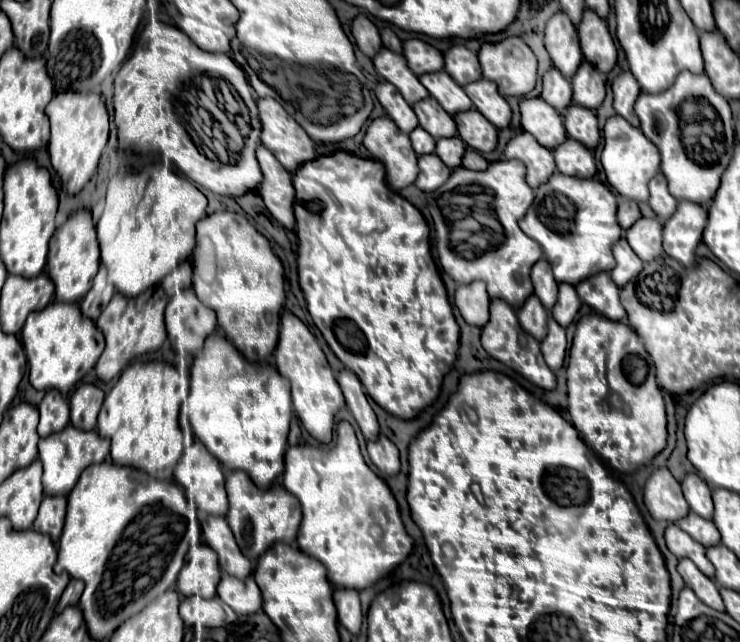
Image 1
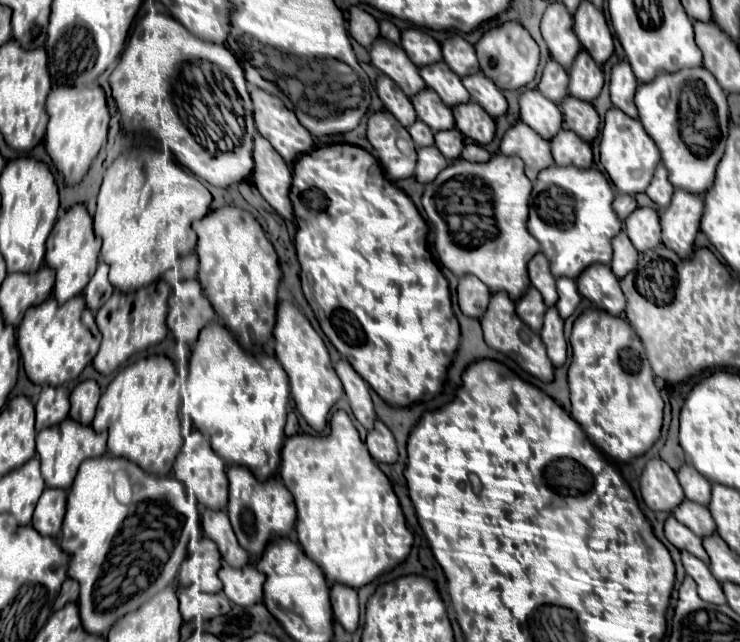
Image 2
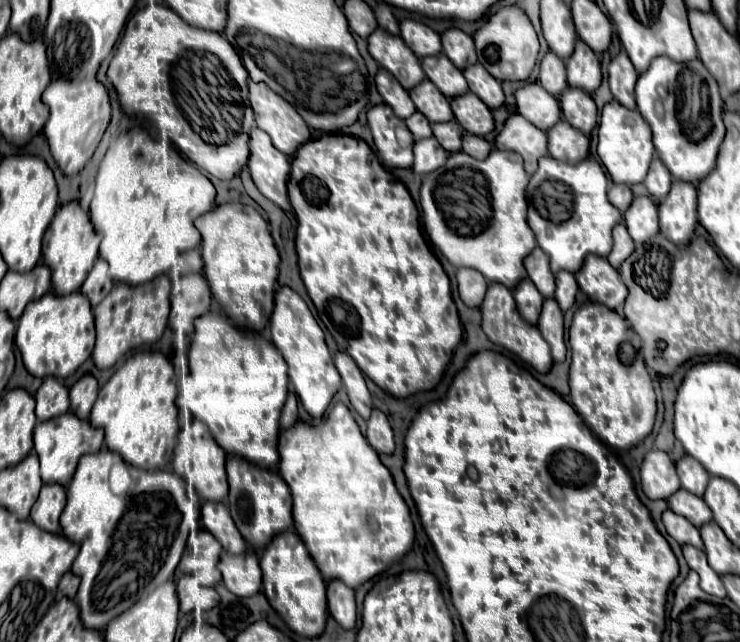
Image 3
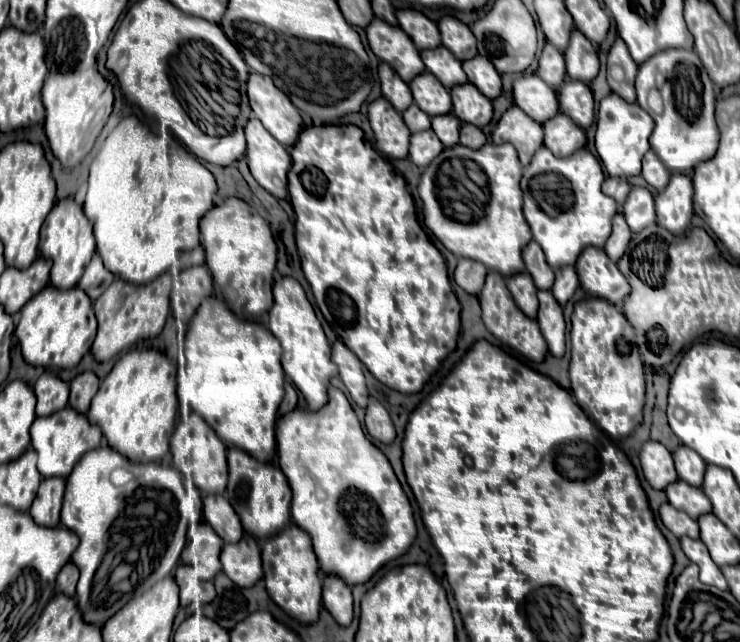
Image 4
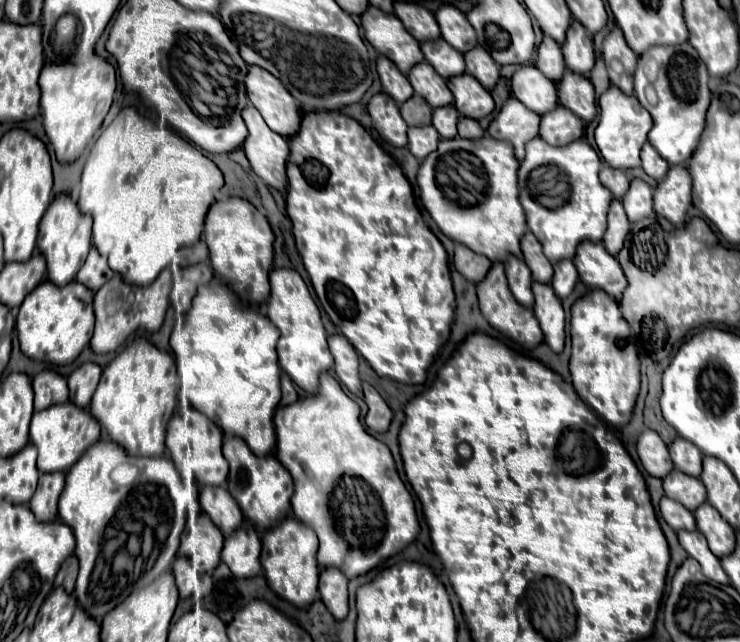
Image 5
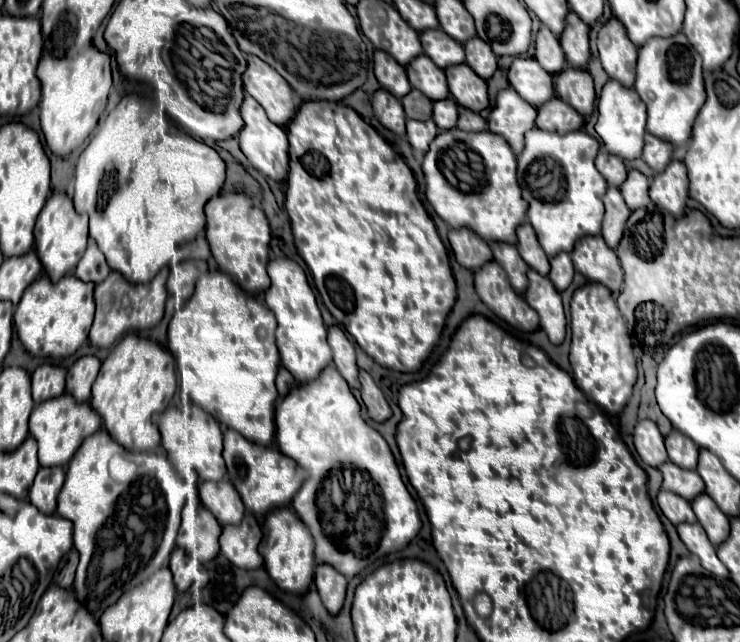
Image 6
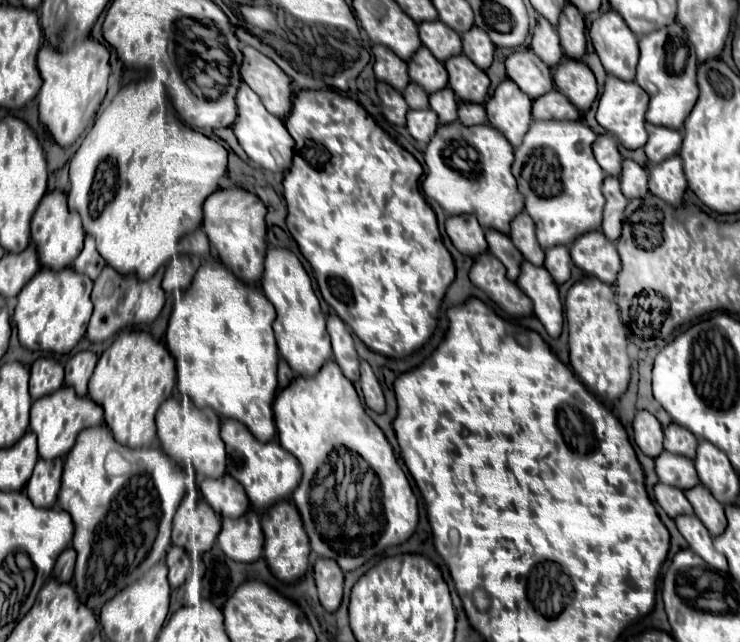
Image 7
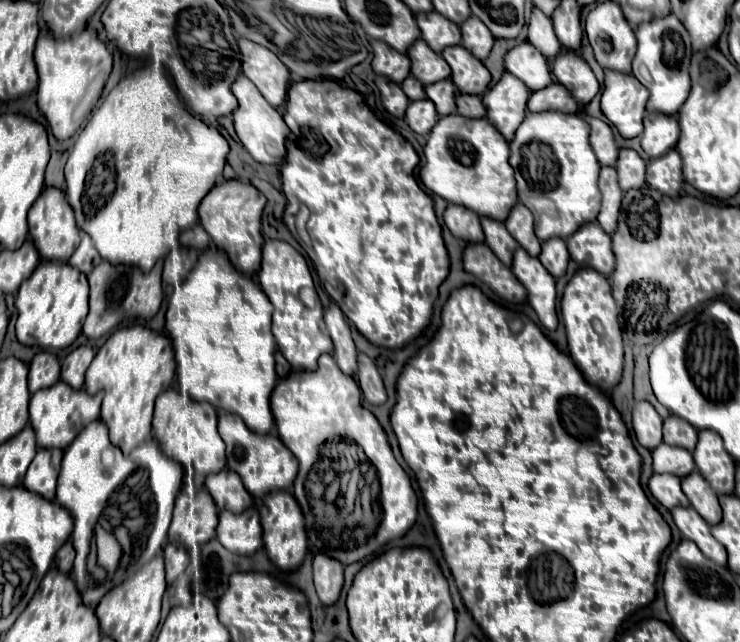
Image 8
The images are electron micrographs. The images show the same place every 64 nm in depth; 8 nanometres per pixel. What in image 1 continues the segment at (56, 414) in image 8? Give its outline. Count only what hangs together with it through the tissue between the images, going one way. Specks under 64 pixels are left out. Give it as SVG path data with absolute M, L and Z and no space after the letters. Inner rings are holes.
M68 424L62 432L56 432L52 436L42 438L40 444L38 444L38 450L40 450L38 458L40 458L42 468L44 468L44 476L42 476L44 494L48 494L48 496L56 496L56 494L66 496L74 488L80 472L88 464L102 462L108 456L108 452L110 452L110 440L98 436L96 430L82 432L82 430L76 430L74 426Z

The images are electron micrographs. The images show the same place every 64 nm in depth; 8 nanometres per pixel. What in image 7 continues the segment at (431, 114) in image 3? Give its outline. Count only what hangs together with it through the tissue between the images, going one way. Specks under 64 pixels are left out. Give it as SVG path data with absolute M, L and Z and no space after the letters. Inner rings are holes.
M420 46L408 64L410 80L420 84L426 92L436 92L448 84L448 70L444 62L436 60L428 48Z

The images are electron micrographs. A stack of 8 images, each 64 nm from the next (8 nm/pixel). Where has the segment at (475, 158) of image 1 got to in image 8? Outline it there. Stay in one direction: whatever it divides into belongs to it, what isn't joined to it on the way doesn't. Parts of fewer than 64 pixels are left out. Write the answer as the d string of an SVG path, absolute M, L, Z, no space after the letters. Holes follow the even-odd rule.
M456 94L456 106L462 116L484 116L484 104L480 104L480 96L476 94Z

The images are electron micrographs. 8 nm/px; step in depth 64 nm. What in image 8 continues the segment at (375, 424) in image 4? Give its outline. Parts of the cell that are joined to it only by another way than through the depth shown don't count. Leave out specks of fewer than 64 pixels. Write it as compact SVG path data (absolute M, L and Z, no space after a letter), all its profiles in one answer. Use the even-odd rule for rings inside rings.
M358 352L358 382L364 392L366 402L370 402L370 404L386 402L386 390L384 390L380 372L378 372L376 364L362 352Z

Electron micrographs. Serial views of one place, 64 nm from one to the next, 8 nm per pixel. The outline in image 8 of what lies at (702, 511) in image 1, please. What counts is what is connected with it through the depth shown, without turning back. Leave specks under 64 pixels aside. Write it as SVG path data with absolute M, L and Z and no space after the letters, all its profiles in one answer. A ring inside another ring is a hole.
M670 414L664 420L664 442L672 444L672 446L682 446L686 450L694 450L698 440L698 430L692 428L692 424L688 424L686 420L680 420L678 416Z

